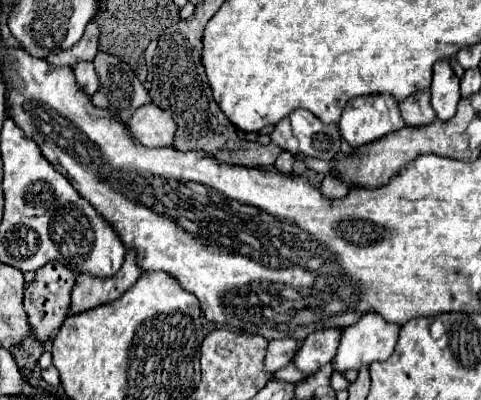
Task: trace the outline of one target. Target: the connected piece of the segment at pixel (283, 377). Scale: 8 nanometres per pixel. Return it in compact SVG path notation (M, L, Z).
M290 363L290 365L286 365L284 369L280 369L276 375L274 375L274 379L280 379L280 381L286 381L286 383L300 383L300 381L304 381L306 379L306 375L302 373L302 371L298 371L296 367L294 367L294 363Z

